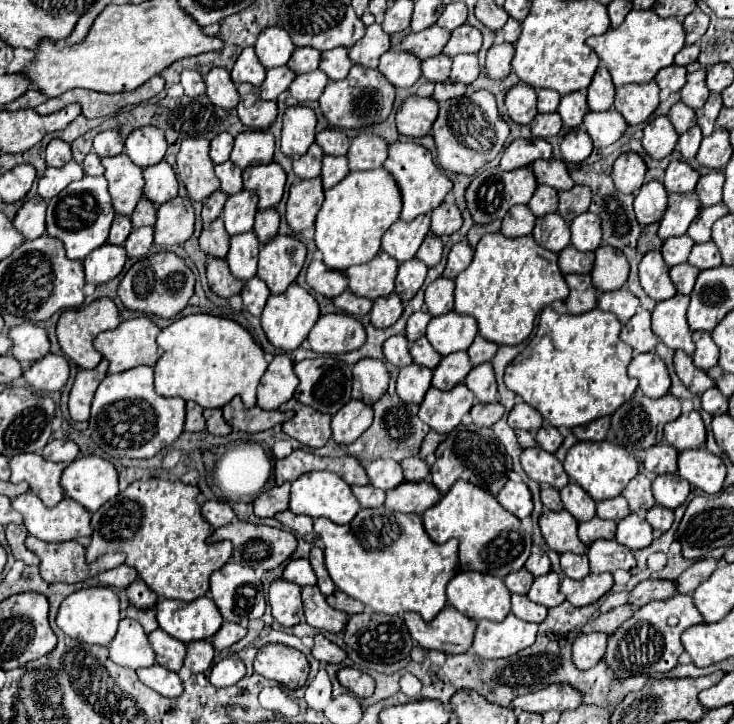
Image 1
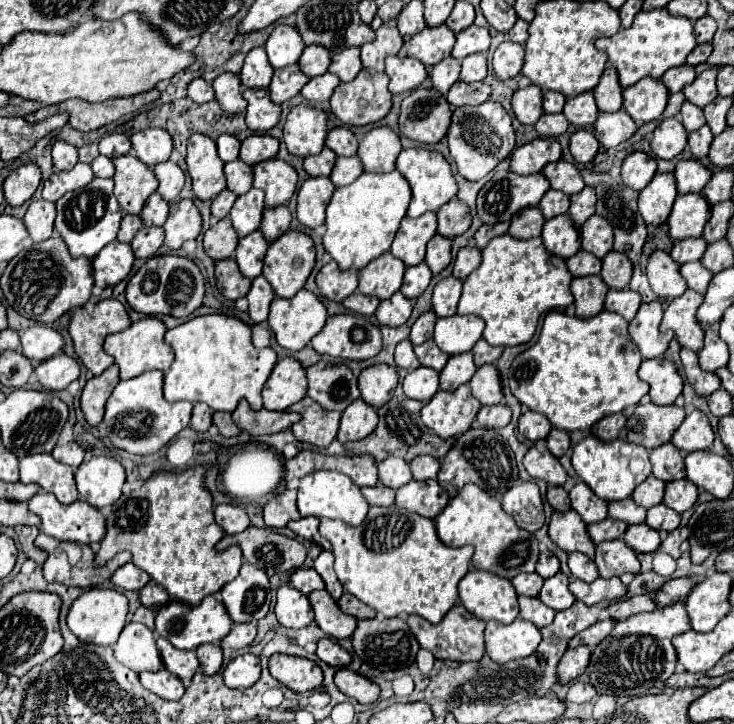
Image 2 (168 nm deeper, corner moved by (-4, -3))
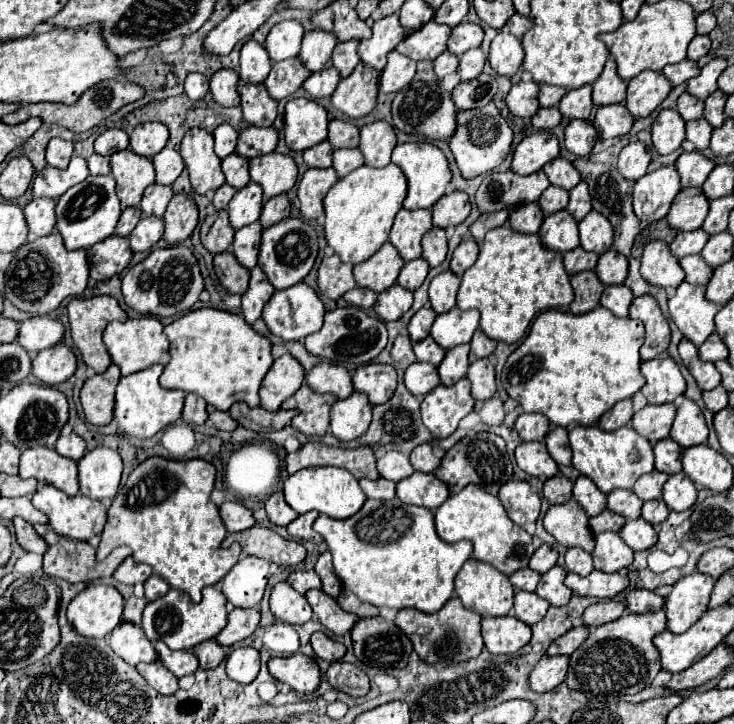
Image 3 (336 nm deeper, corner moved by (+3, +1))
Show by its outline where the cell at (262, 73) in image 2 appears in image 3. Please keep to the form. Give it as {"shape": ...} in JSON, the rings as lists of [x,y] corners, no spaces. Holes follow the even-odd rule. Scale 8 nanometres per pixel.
{"shape":[[[247,40],[241,48],[241,64],[239,64],[241,82],[259,84],[267,78],[269,70],[271,70],[271,58],[267,56],[267,50],[259,42]]]}

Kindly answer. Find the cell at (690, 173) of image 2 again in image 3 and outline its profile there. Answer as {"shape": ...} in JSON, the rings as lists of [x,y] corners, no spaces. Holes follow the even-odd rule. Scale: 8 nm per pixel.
{"shape":[[[683,152],[677,158],[675,168],[681,178],[681,188],[691,188],[691,186],[699,188],[707,180],[707,176],[715,168],[715,164],[711,160],[707,160],[701,152]]]}

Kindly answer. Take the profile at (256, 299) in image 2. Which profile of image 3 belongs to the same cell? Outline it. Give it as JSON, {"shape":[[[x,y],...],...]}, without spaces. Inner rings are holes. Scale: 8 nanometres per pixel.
{"shape":[[[255,266],[251,270],[249,288],[243,294],[243,318],[247,324],[253,324],[257,318],[261,318],[261,310],[273,292],[275,292],[275,288],[271,286],[271,282],[263,274],[263,270],[259,266]]]}

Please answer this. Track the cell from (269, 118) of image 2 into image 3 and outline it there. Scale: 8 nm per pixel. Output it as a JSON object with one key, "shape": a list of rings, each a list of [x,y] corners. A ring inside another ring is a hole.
{"shape":[[[239,84],[243,118],[253,126],[271,126],[277,116],[277,100],[273,100],[265,84]]]}

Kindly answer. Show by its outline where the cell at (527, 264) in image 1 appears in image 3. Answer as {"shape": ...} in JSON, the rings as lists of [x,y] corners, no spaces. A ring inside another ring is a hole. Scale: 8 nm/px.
{"shape":[[[507,226],[487,232],[479,258],[463,274],[457,294],[457,306],[479,310],[481,330],[501,342],[519,342],[535,314],[571,302],[573,288],[563,268],[563,254],[545,248],[537,234],[521,234]]]}

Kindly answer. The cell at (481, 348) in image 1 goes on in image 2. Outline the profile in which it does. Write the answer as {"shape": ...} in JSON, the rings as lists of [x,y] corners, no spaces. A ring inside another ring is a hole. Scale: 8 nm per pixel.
{"shape":[[[480,338],[476,344],[474,344],[474,348],[472,348],[472,352],[474,352],[474,362],[476,362],[476,366],[484,366],[484,364],[494,364],[500,356],[502,356],[502,346],[490,346],[484,338]]]}

